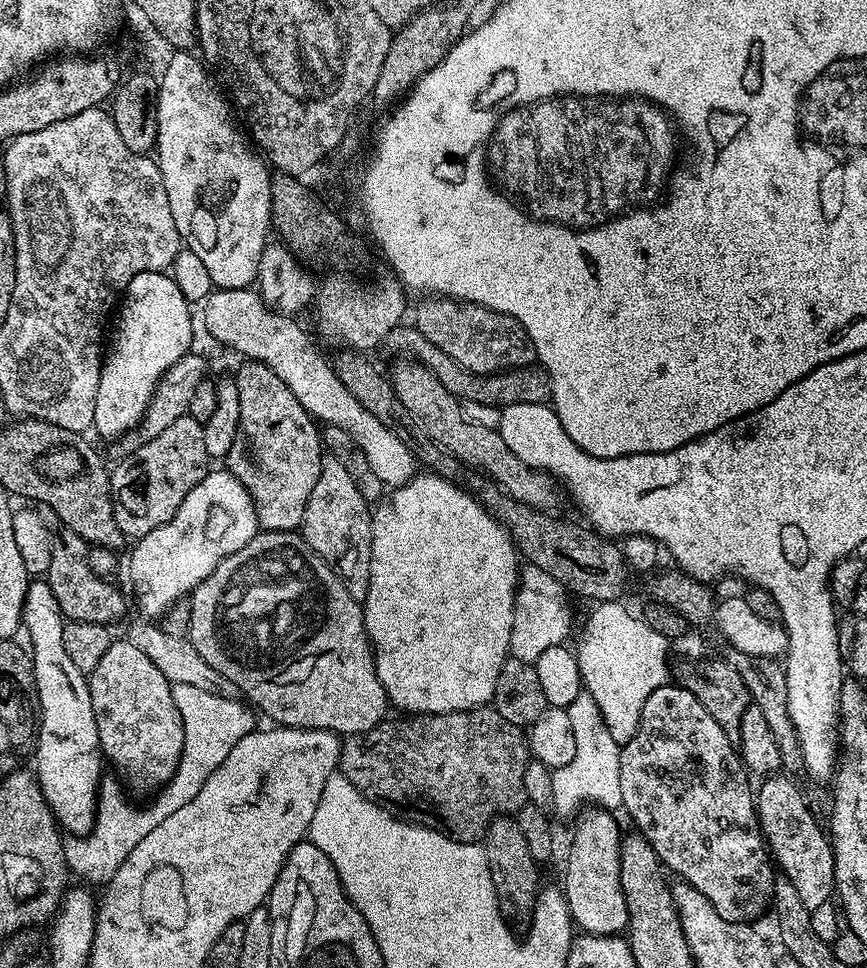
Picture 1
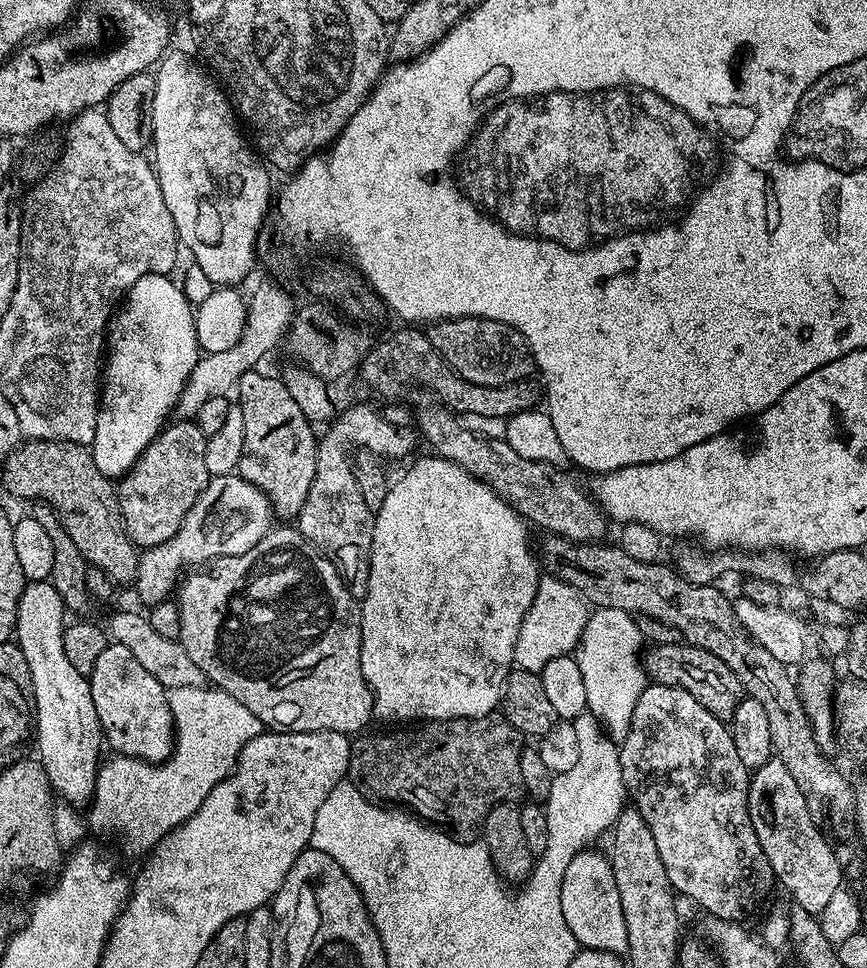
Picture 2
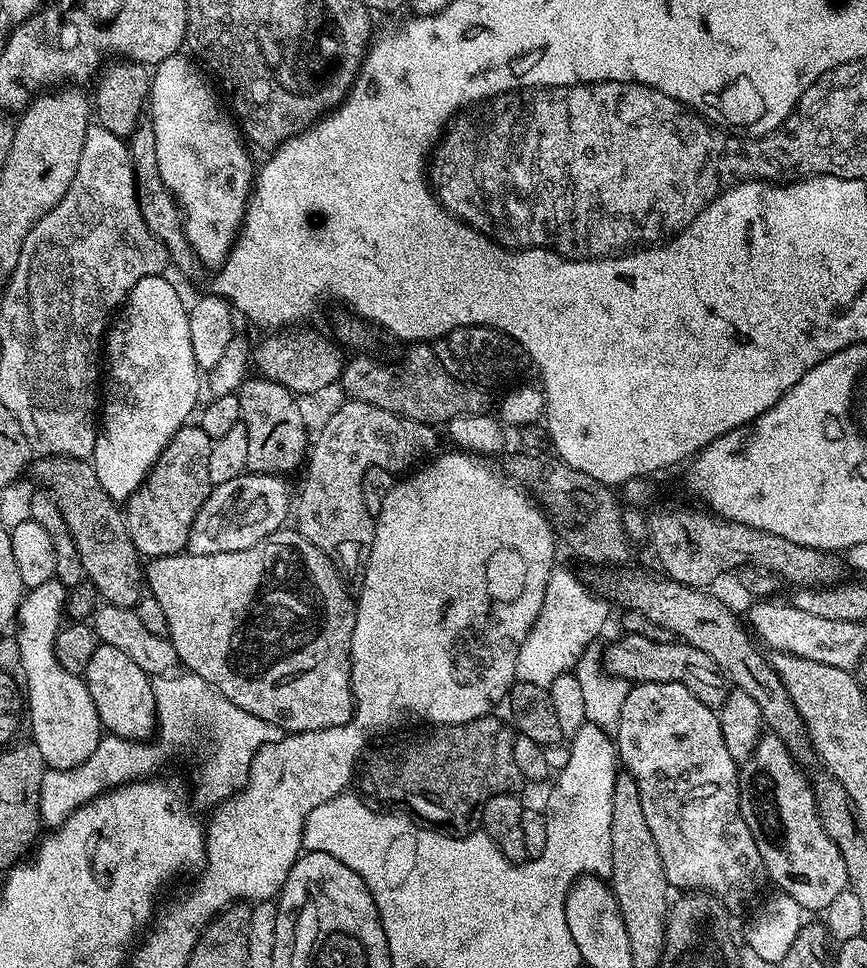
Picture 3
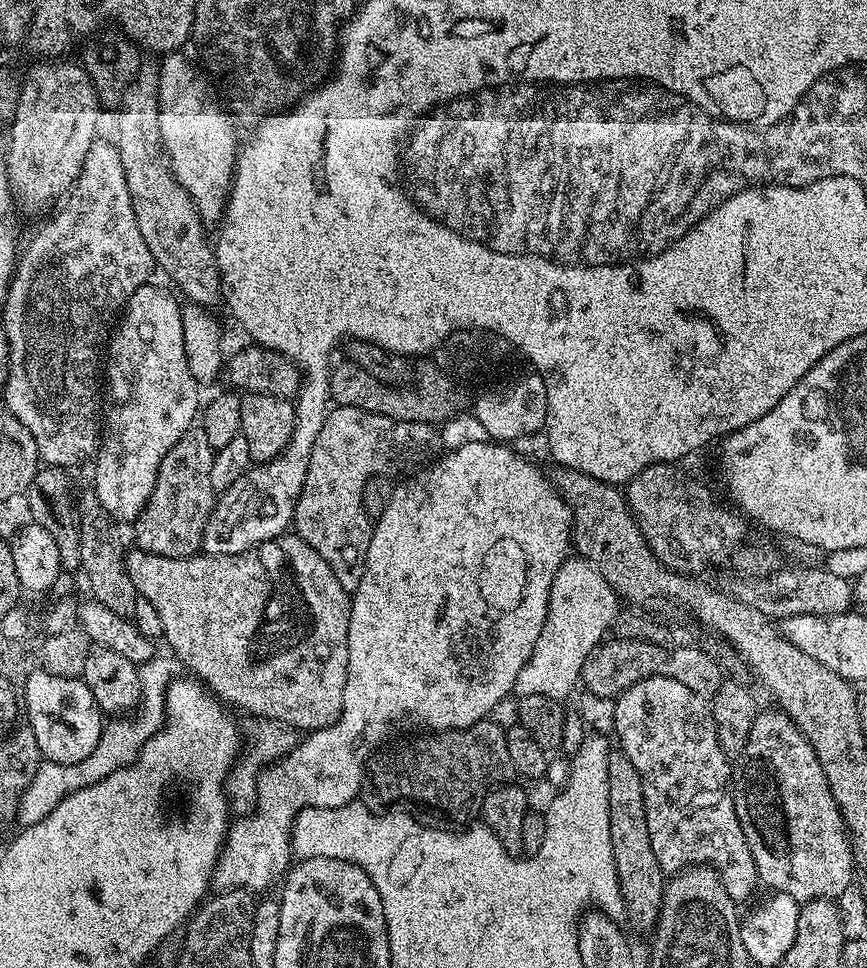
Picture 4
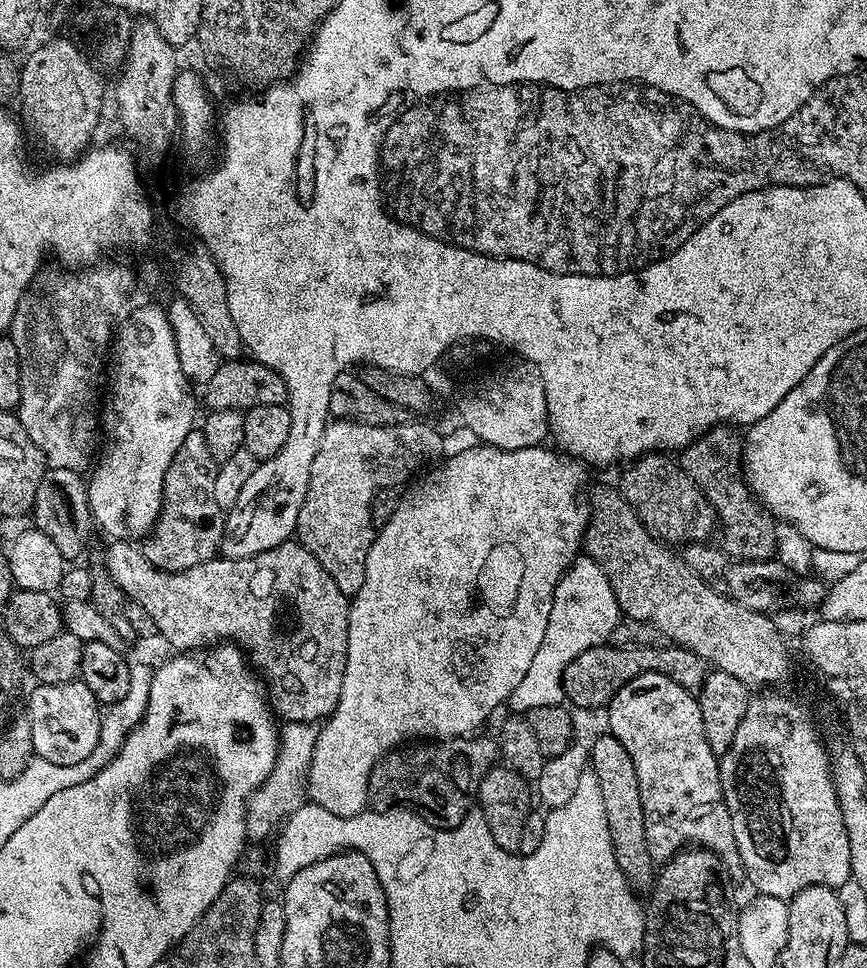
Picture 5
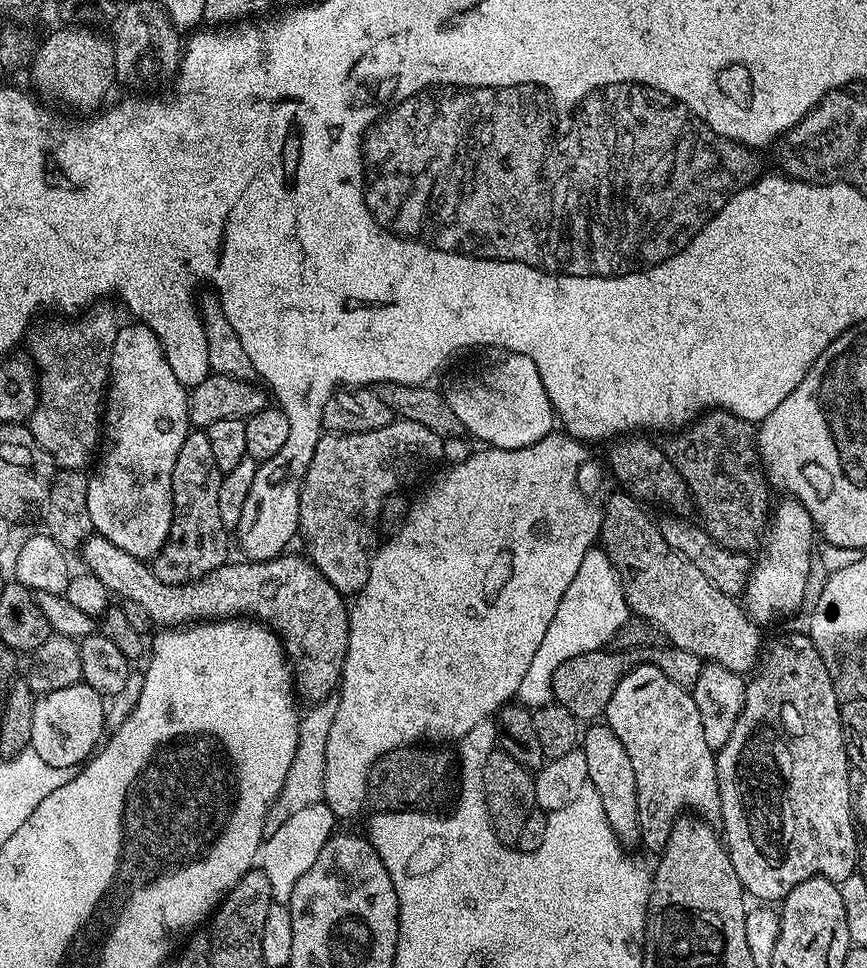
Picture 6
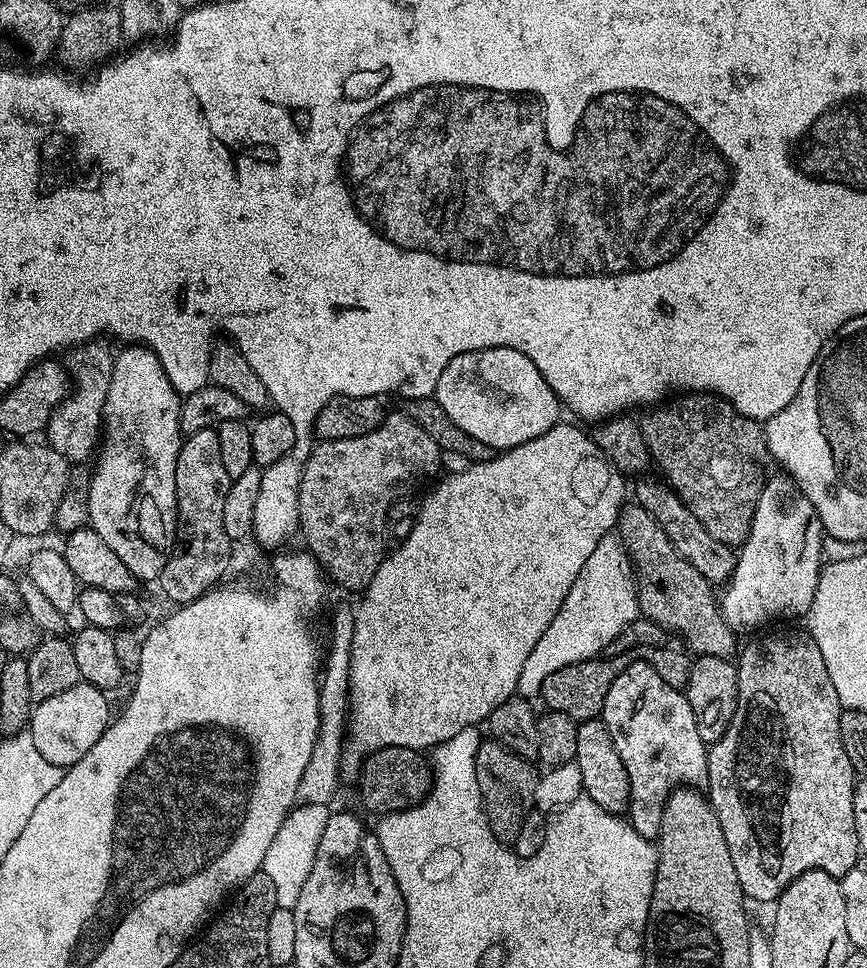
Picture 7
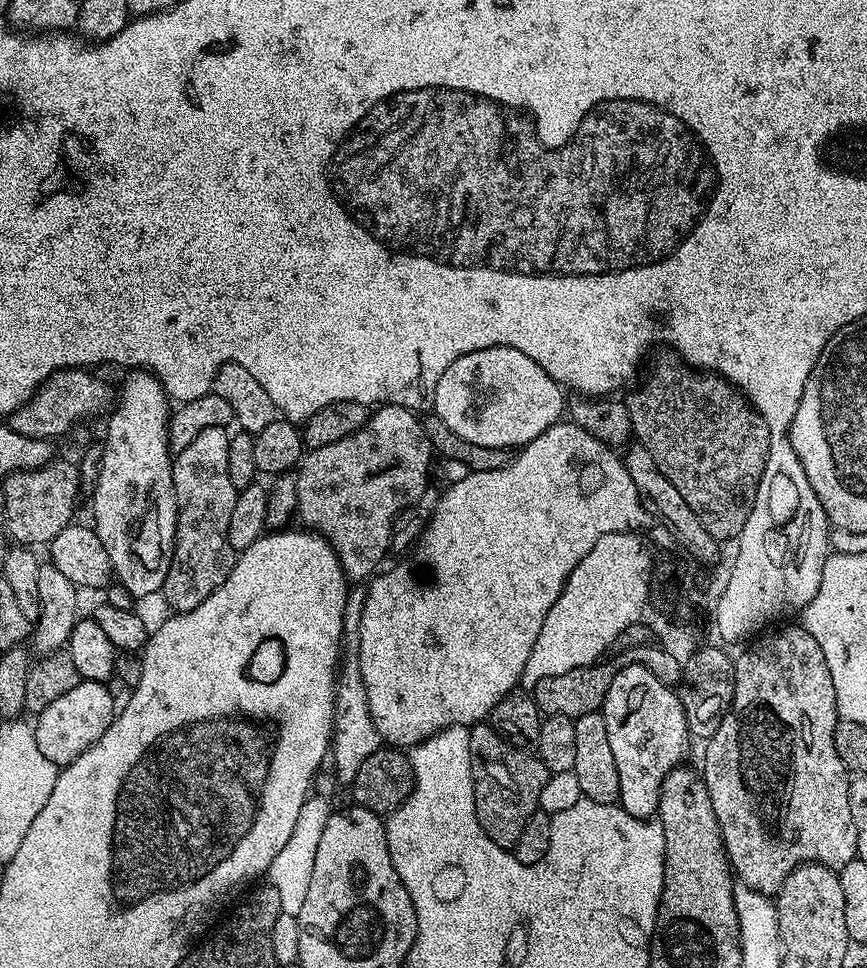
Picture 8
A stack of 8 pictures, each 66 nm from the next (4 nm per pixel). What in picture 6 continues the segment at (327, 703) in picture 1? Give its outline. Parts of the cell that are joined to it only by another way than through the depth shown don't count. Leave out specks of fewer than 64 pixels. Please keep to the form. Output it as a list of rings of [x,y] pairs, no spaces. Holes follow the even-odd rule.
[[[89,536],[82,545],[83,552],[83,567],[91,572],[94,578],[98,578],[98,582],[105,584],[113,597],[138,602],[152,619],[153,625],[187,626],[193,622],[207,621],[209,618],[255,618],[267,624],[280,637],[294,673],[295,691],[301,697],[304,695],[308,702],[325,700],[337,689],[344,674],[350,608],[345,597],[341,596],[338,590],[334,590],[334,586],[326,582],[326,578],[314,567],[312,561],[303,555],[300,557],[281,554],[273,560],[254,560],[243,562],[244,564],[229,562],[200,580],[193,580],[191,584],[163,584],[145,561],[134,558],[134,554],[126,554],[126,550],[118,550],[118,546],[111,544],[105,536]]]

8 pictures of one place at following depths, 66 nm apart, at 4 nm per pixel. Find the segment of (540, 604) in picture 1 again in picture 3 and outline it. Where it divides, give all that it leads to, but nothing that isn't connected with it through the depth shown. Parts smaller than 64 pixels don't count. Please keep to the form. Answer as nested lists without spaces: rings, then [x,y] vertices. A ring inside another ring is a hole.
[[[553,568],[546,582],[546,598],[534,626],[520,643],[516,680],[531,684],[550,685],[559,675],[571,673],[584,653],[593,647],[596,635],[608,620],[609,601],[592,591],[579,575],[568,568]]]

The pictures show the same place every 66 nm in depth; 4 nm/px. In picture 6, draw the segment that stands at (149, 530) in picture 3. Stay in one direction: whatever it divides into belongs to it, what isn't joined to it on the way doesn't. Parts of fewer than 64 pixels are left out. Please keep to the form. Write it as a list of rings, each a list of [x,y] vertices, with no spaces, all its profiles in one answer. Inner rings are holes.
[[[189,431],[182,442],[182,450],[178,450],[178,462],[174,462],[170,534],[164,549],[150,564],[152,572],[163,584],[191,584],[229,563],[230,532],[222,522],[222,514],[218,514],[221,475],[218,462],[214,462],[207,431]]]

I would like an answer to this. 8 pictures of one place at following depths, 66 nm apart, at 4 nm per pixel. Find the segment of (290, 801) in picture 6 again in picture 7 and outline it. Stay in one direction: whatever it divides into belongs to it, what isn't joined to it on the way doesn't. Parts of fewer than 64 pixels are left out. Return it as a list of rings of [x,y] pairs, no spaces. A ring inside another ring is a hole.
[[[340,600],[332,608],[332,641],[326,644],[326,671],[320,686],[320,729],[314,742],[314,754],[310,754],[310,766],[306,766],[306,774],[298,786],[296,795],[304,806],[312,804],[328,804],[336,796],[340,788],[340,754],[346,750],[346,725],[350,720],[350,650],[354,642],[354,622],[356,621],[356,604],[353,601]]]

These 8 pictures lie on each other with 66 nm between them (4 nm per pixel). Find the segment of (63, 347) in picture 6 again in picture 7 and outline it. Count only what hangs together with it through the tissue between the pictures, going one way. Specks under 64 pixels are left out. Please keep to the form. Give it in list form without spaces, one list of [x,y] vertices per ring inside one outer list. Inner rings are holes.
[[[103,339],[89,340],[71,349],[69,360],[71,389],[67,399],[56,407],[46,427],[47,443],[58,454],[62,454],[70,462],[84,462],[88,455],[91,457],[97,451],[102,440],[102,417],[106,394],[110,390],[110,374],[114,359],[114,348]]]

